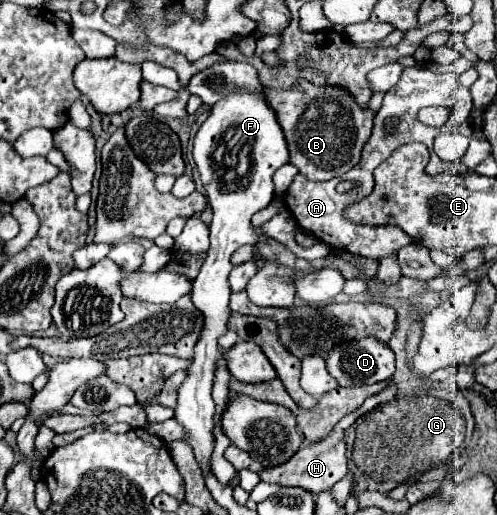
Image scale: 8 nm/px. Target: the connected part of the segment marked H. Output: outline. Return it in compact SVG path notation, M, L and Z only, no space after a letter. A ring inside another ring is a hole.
M391 385L387 389L383 389L381 393L369 397L359 409L355 409L353 413L345 415L331 431L331 435L327 435L321 443L313 443L313 445L305 445L299 449L297 455L293 455L289 459L289 463L285 465L277 465L273 469L263 469L259 473L261 481L267 481L267 483L277 483L277 485L283 485L283 487L303 487L303 489L309 489L311 493L321 493L325 489L331 489L339 479L343 479L347 475L347 457L345 457L345 443L343 443L343 431L353 425L361 415L369 413L371 409L375 409L377 405L381 403L389 403L393 401L397 395L397 385Z

